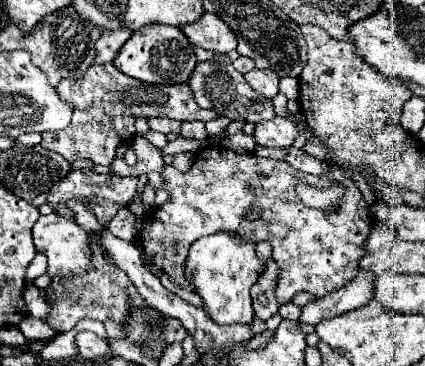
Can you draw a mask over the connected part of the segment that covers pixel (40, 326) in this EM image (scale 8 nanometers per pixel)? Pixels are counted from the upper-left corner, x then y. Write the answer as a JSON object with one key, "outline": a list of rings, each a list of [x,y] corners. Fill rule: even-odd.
{"outline":[[[24,317],[24,321],[20,321],[20,325],[16,325],[16,329],[28,341],[50,341],[54,335],[58,335],[56,331],[50,333],[50,329],[44,325],[44,321],[36,321],[36,319],[30,319],[30,317]]]}

